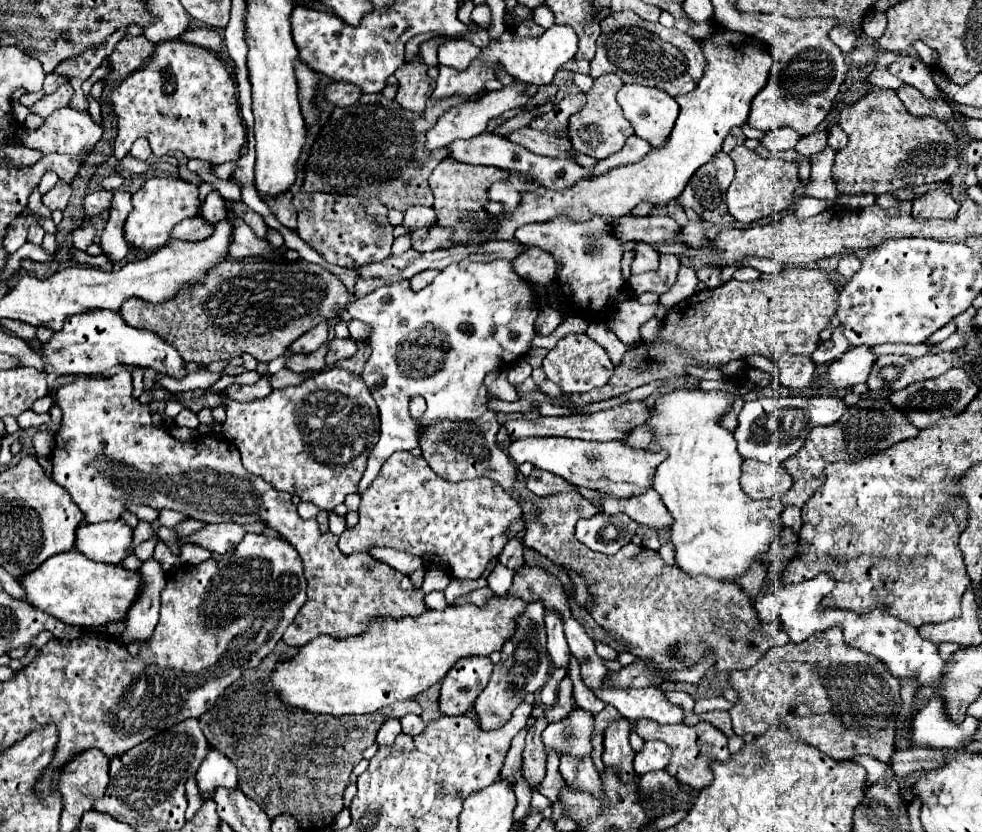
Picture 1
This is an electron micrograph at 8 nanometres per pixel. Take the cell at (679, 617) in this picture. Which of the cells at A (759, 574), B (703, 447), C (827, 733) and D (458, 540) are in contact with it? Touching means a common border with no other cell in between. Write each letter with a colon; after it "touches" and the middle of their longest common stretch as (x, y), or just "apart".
A: touches (743, 591)
B: touches (702, 575)
C: touches (756, 661)
D: touches (517, 503)

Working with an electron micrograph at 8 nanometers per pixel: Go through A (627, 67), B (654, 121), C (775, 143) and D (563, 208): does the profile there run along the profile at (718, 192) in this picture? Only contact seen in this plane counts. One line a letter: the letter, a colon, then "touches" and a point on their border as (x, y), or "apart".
A: apart
B: apart
C: apart
D: touches (695, 172)

